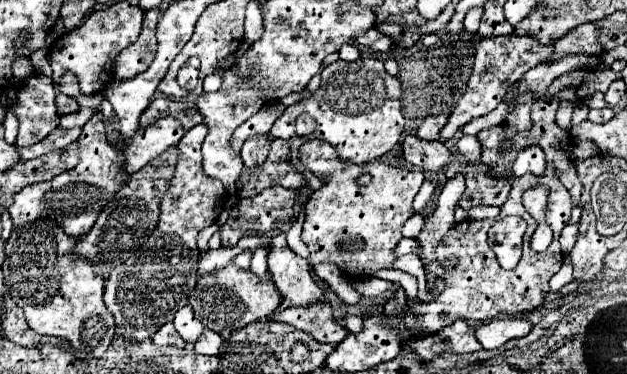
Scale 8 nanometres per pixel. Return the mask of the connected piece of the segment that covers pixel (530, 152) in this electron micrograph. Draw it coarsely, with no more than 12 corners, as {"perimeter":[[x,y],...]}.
{"perimeter":[[530,145],[518,153],[512,165],[514,175],[542,173],[544,151]]}

